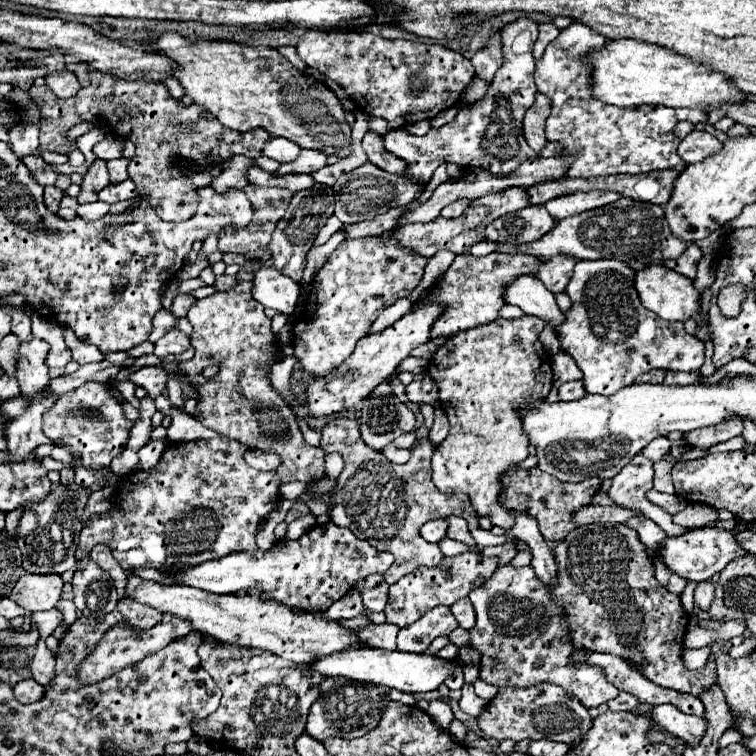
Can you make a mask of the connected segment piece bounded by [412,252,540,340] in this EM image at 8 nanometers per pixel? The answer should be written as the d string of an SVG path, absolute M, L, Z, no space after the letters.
M458 254L444 278L428 290L428 294L414 304L412 308L426 306L426 304L440 304L444 306L438 322L434 322L430 330L430 340L438 336L454 336L462 330L482 326L488 322L494 322L498 318L498 310L504 304L504 288L518 276L530 274L536 276L536 270L540 266L540 258L528 256L528 254L488 254L482 258L470 256L470 254Z

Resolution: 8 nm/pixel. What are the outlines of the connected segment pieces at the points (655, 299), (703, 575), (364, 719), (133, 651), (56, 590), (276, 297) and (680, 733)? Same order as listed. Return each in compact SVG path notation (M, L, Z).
M654 264L654 266L646 266L644 270L638 270L636 272L636 278L634 278L634 288L638 290L638 296L640 296L640 302L652 310L654 314L658 314L660 318L664 320L670 320L670 322L684 322L688 318L692 318L692 314L696 312L698 308L698 290L694 288L692 280L666 268L664 264Z
M696 528L680 538L666 538L660 560L676 574L680 574L686 580L710 580L716 572L722 572L728 562L744 556L746 550L738 544L736 534L720 528Z
M324 678L320 684L320 698L308 714L306 732L324 742L330 736L360 738L378 726L386 706L390 704L390 690L384 686L370 686L370 682L350 682L350 678Z
M164 614L160 624L156 624L154 628L150 628L148 632L142 632L142 634L134 634L128 626L114 626L110 632L106 632L106 636L102 638L102 642L96 646L96 650L82 662L80 666L80 672L78 672L78 678L82 684L94 684L94 682L100 682L104 680L106 676L112 676L116 674L118 670L122 670L124 666L132 666L134 662L140 662L142 658L146 658L148 654L154 654L162 648L168 646L168 642L174 642L186 634L194 632L194 628L190 626L190 622L186 622L184 618L178 618L178 616L172 616L172 614Z
M24 574L10 592L10 598L28 612L52 610L60 600L62 586L64 582L56 574Z
M262 266L252 280L252 296L262 306L276 312L294 312L300 286L274 270L274 266Z
M670 704L652 708L650 718L654 720L656 726L666 730L668 734L678 736L680 740L684 740L690 746L698 746L698 742L702 740L702 734L706 734L706 726L708 726L706 718L688 716Z

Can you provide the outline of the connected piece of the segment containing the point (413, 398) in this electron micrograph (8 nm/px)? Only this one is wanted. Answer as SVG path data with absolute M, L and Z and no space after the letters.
M422 372L422 374L416 374L414 380L406 386L406 396L408 396L410 402L434 406L438 402L438 386L430 378L430 374Z

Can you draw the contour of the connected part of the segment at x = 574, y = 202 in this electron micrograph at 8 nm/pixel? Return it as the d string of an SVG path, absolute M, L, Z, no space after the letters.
M590 190L590 192L576 192L576 194L548 200L544 206L554 220L562 220L568 216L580 214L584 210L606 206L610 202L616 202L618 198L620 198L620 192L614 192L614 190Z

